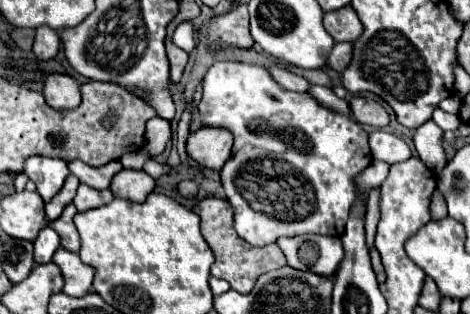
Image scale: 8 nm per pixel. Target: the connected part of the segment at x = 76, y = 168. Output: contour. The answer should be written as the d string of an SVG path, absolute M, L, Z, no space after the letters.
M74 160L74 162L68 162L68 168L82 184L88 184L96 190L106 190L106 188L110 188L112 176L122 170L122 164L116 160L116 162L108 162L100 168L94 168L94 166L86 166L84 162Z

